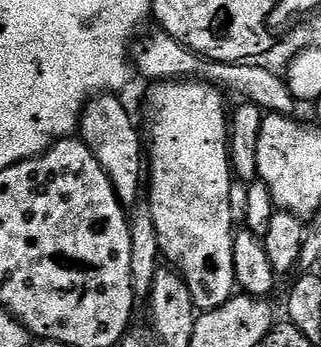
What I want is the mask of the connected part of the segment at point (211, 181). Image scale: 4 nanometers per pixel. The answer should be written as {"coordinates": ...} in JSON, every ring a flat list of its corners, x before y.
{"coordinates":[[166,78,154,83,145,96,145,124,143,120,147,137,147,200,149,196,161,254,185,277,196,307,201,310,228,302,239,288,233,257,235,225,231,220,229,199,235,179,229,159,231,120,227,108,225,112,226,93,216,83,208,83,204,84,201,78]]}

